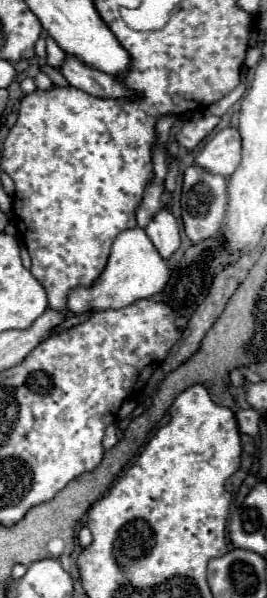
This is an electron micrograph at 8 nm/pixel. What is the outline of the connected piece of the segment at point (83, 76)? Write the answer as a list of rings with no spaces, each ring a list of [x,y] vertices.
[[[66,55],[58,69],[72,87],[78,87],[96,97],[130,97],[132,93],[116,83],[110,75],[86,65],[74,55]]]

